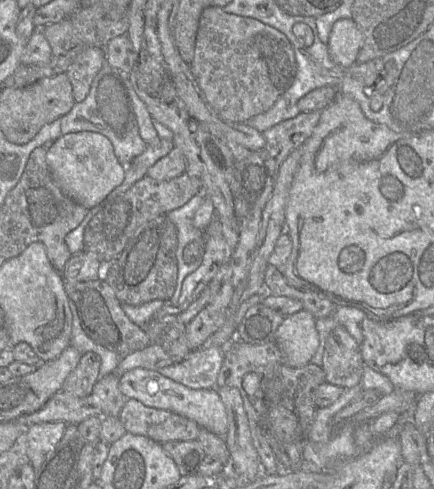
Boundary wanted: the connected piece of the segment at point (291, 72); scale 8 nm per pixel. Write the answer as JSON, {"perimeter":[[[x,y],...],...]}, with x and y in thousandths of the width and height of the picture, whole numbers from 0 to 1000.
{"perimeter":[[[484,12],[461,33],[438,137],[495,229],[521,247],[565,252],[622,223],[666,180],[682,149],[682,121],[671,86],[643,61]]]}

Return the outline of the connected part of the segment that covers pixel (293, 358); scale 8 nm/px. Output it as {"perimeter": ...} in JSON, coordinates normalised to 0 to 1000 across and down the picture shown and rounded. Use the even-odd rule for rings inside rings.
{"perimeter":[[[703,632],[657,646],[636,677],[634,701],[664,748],[696,751],[714,742],[735,710],[728,652]]]}

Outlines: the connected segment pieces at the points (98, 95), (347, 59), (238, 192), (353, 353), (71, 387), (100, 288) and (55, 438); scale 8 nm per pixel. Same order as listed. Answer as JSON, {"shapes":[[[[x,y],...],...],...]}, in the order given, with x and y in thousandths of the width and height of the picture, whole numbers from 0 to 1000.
{"shapes":[[[[242,127],[217,157],[196,202],[175,209],[166,223],[141,241],[141,276],[187,268],[212,268],[240,276],[256,290],[267,323],[288,344],[341,301],[320,274],[302,200],[302,188],[311,186],[293,153],[297,149],[281,147]]],[[[811,37],[776,41],[753,88],[760,119],[786,135],[811,133],[820,127],[836,84],[836,70]]],[[[742,225],[691,229],[682,239],[615,264],[604,272],[611,282],[608,301],[576,309],[567,323],[539,331],[530,389],[539,417],[539,440],[548,458],[581,427],[608,425],[629,391],[645,339],[671,311],[694,303],[719,276],[735,249],[740,229]]],[[[790,667],[772,669],[753,689],[740,751],[765,787],[790,796],[832,787],[839,740],[827,703]]],[[[214,720],[191,724],[177,751],[150,775],[143,800],[177,812],[210,808],[226,777],[230,751],[233,736],[224,724]]],[[[237,569],[210,575],[147,571],[147,589],[157,611],[173,622],[191,677],[226,706],[286,732],[348,703],[334,673],[316,667],[288,644],[281,634],[281,620]]],[[[104,863],[58,877],[62,885],[62,930],[81,961],[129,916],[154,869],[150,863]]]]}

